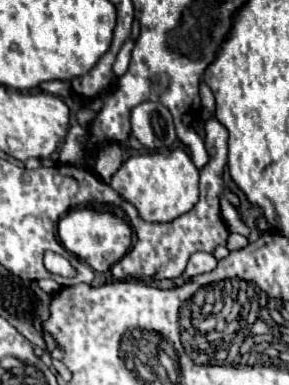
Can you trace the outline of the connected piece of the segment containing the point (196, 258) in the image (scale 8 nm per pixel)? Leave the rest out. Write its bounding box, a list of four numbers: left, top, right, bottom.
[185,253,217,277]

